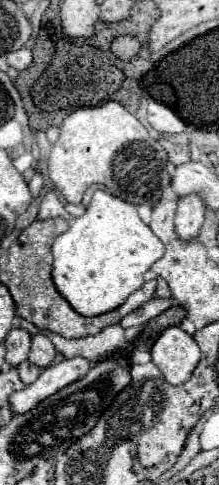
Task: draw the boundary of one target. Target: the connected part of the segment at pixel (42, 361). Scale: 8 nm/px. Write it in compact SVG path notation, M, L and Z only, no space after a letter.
M35 334L33 336L33 344L31 344L31 352L29 352L29 362L31 364L35 364L39 368L47 368L53 362L55 354L57 354L57 350L45 334Z

